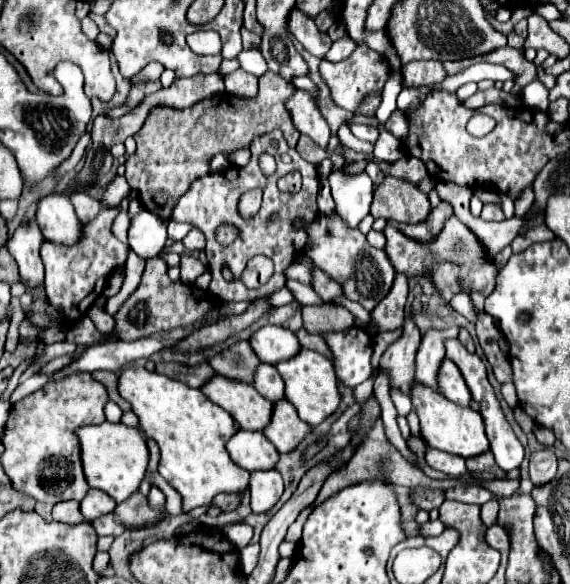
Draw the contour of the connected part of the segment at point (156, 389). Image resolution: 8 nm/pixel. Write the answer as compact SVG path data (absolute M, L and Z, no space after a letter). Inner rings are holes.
M144 366L122 370L118 378L118 392L126 402L130 402L144 436L158 444L158 472L182 496L184 514L210 504L220 492L246 490L250 472L232 462L226 452L226 442L232 434L236 434L236 426L224 408L210 402L200 390L184 386L164 374L148 372Z

